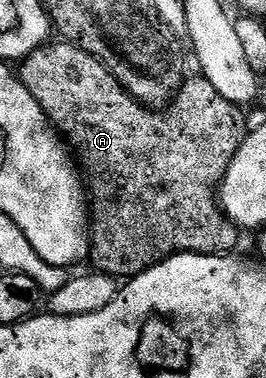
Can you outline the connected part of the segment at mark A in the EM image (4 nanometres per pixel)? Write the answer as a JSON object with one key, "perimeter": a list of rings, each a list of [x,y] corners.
{"perimeter":[[[48,42],[44,46],[38,47],[33,53],[29,53],[26,59],[18,64],[17,74],[25,85],[25,89],[29,89],[33,101],[37,101],[37,105],[41,105],[41,109],[47,115],[48,124],[56,128],[60,136],[69,144],[70,150],[81,168],[81,175],[85,180],[85,191],[89,196],[89,234],[91,236],[89,260],[91,259],[92,265],[95,266],[92,268],[104,275],[134,277],[174,255],[226,255],[234,252],[238,248],[235,246],[239,243],[241,231],[232,223],[229,216],[223,213],[218,194],[233,157],[241,149],[243,140],[249,134],[247,119],[243,116],[244,108],[238,103],[221,97],[221,93],[217,93],[217,89],[213,89],[213,85],[209,85],[207,79],[187,77],[184,78],[182,87],[179,88],[174,99],[167,104],[165,110],[162,113],[156,113],[154,110],[144,107],[139,100],[134,99],[113,77],[110,69],[101,61],[97,61],[97,57],[85,53],[85,49],[81,49],[72,43],[55,42]]]}

